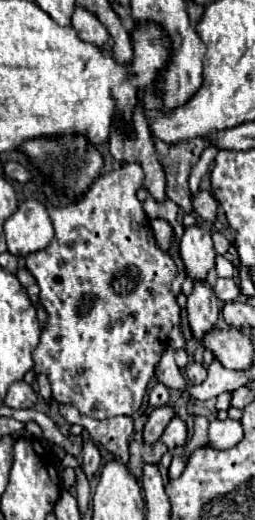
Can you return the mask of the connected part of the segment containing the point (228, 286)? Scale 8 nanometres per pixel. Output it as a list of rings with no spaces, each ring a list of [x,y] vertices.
[[[217,279],[215,283],[215,295],[221,299],[221,301],[235,301],[239,297],[239,287],[233,279]]]

